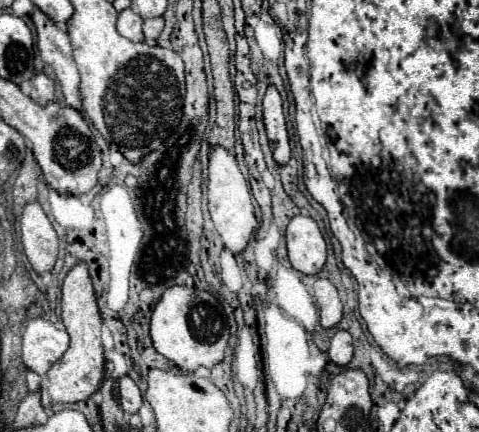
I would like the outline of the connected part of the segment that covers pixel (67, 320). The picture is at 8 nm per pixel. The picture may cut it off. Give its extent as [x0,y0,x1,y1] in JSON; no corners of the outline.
[46,263,104,403]

